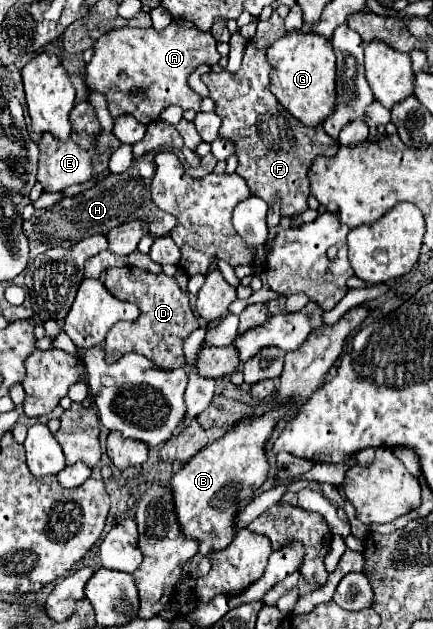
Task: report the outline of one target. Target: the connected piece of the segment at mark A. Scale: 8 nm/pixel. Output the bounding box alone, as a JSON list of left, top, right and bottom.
[86,20,218,124]

